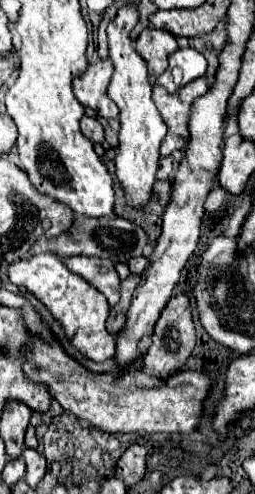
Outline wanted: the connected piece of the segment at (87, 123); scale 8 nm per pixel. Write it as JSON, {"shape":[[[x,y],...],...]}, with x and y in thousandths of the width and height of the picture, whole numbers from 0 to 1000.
{"shape":[[[325,235],[325,239],[318,239],[318,267],[325,267],[325,275],[341,275],[357,287],[404,287],[404,283],[412,283],[412,275],[404,275],[404,255],[380,247],[380,239]]]}

